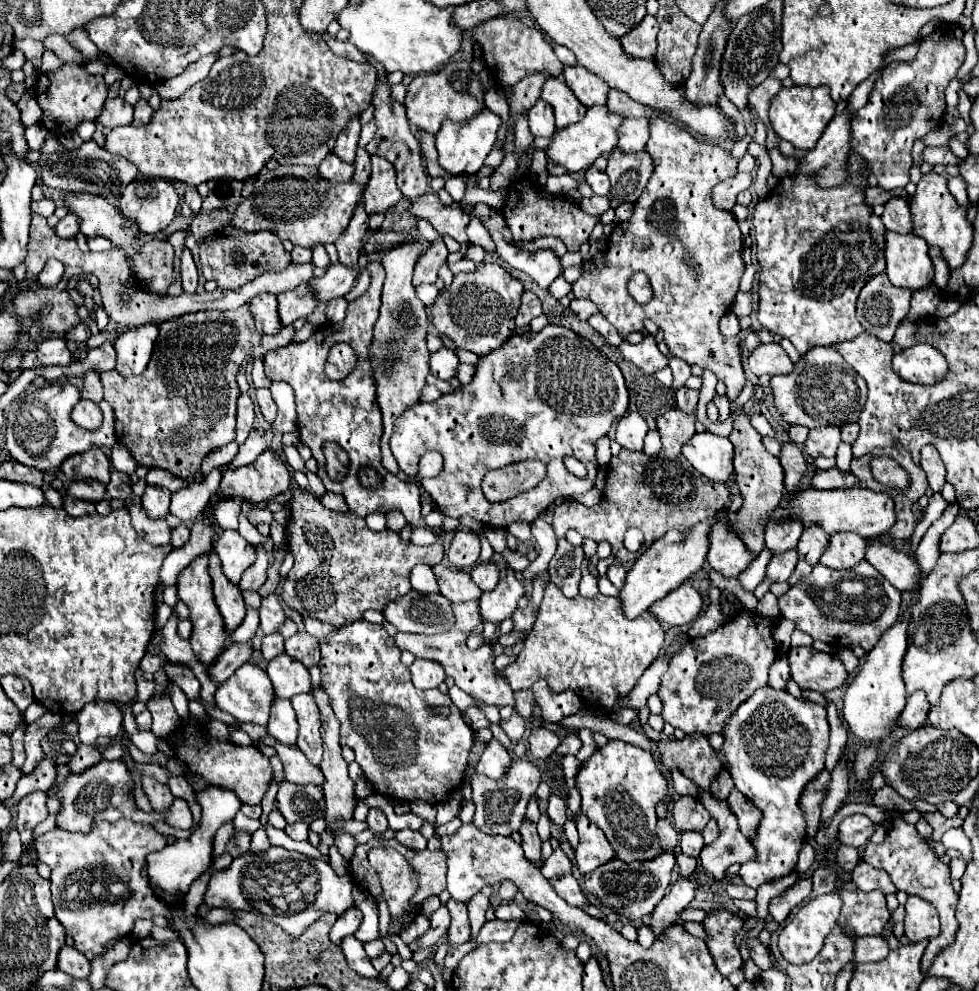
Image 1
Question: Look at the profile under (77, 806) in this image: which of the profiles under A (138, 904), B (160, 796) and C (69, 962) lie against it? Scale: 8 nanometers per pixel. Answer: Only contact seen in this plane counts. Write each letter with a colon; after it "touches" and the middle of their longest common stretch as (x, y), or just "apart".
A: touches (107, 821)
B: touches (167, 808)
C: apart

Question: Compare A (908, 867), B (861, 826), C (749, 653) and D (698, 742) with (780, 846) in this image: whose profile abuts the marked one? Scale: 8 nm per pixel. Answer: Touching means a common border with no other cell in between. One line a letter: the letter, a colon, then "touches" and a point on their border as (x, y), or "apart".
A: apart
B: apart
C: touches (739, 705)
D: touches (720, 760)

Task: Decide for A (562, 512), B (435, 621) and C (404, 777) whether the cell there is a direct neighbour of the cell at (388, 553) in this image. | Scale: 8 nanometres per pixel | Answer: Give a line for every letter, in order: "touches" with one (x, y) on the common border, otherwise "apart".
A: apart
B: touches (395, 599)
C: touches (350, 623)

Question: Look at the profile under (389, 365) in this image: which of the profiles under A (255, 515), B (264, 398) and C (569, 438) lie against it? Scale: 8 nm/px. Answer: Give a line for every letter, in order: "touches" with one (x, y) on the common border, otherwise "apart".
A: apart
B: apart
C: touches (391, 435)

